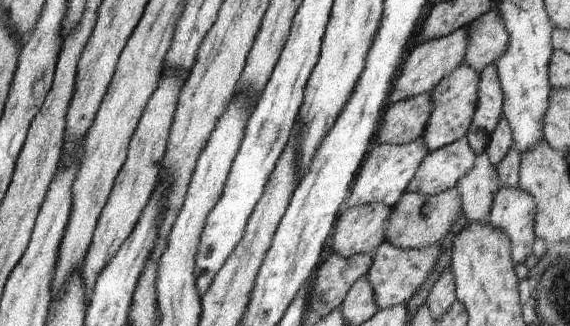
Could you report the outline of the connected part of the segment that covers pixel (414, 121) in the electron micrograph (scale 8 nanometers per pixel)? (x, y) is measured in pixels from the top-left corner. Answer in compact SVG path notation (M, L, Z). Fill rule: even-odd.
M431 93L388 105L374 143L400 146L423 138L432 109Z

